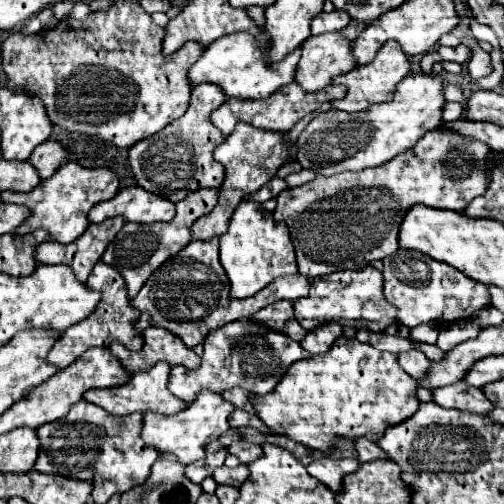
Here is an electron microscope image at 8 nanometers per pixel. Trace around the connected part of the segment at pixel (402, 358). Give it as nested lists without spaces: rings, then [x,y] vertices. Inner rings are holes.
[[[419,350],[401,352],[401,354],[397,354],[397,360],[399,360],[401,368],[413,378],[421,376],[421,372],[425,372],[425,368],[429,368],[429,358]]]

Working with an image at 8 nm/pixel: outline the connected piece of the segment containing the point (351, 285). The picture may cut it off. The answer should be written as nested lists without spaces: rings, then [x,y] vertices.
[[[365,266],[361,270],[341,270],[313,280],[309,296],[293,300],[293,308],[295,320],[305,330],[313,330],[315,326],[333,320],[349,326],[357,326],[357,322],[363,322],[367,330],[383,332],[389,324],[395,322],[397,316],[395,308],[383,296],[383,276],[373,266]]]

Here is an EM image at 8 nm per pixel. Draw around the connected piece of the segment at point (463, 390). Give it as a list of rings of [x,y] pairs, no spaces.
[[[463,380],[445,388],[435,388],[433,402],[443,408],[457,408],[475,414],[487,414],[493,408],[493,404],[489,404],[489,400],[479,388],[469,388]]]

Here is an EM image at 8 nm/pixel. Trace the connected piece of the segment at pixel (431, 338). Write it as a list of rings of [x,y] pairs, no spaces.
[[[425,322],[425,324],[419,324],[419,326],[411,328],[409,336],[413,336],[413,340],[419,340],[419,342],[435,344],[437,342],[437,332],[439,332],[439,326],[435,322]]]

